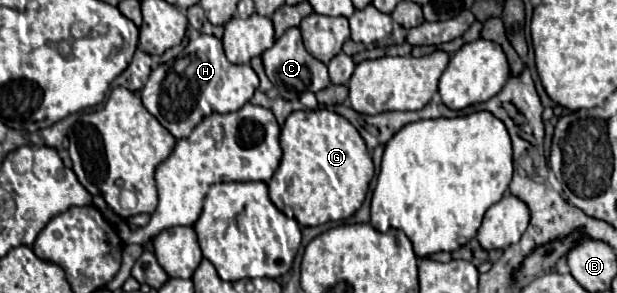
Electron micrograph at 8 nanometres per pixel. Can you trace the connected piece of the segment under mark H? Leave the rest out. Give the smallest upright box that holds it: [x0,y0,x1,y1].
[141,34,259,138]

